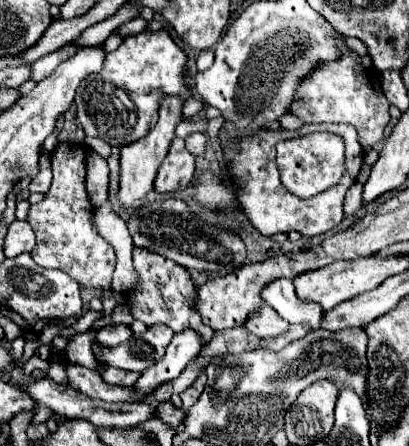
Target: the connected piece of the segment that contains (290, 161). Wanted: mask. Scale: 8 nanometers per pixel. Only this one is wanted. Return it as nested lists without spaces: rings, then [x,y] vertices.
[[[313,133],[277,143],[277,167],[281,183],[297,197],[307,199],[337,185],[345,171],[345,143],[335,133]]]

